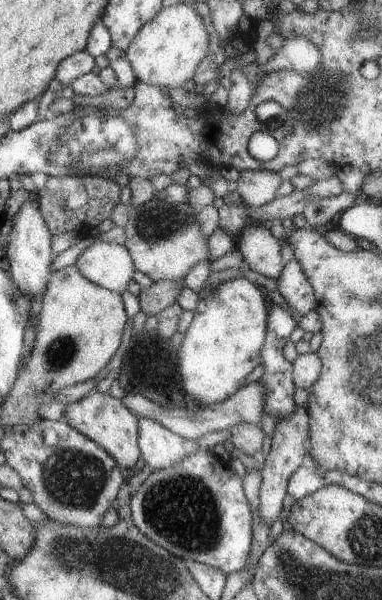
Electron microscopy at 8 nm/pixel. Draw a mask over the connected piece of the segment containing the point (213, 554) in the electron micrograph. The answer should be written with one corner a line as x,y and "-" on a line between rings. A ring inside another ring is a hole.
212,449
196,450
184,460
176,460
172,466
154,470
130,502
131,520
151,542
164,548
169,555
186,561
198,562
233,574
245,568
252,548
252,510
244,494
244,480
230,470
229,462
218,458

